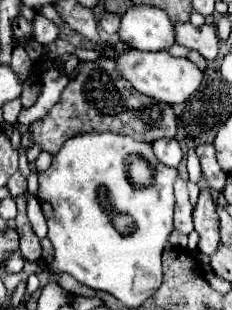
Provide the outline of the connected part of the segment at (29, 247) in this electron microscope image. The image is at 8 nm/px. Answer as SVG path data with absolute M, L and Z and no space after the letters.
M26 195L16 197L18 203L18 215L16 215L16 225L18 225L18 235L20 235L20 253L24 259L28 261L38 261L42 255L42 247L40 247L40 239L36 237L36 233L30 227L30 221L26 217Z

